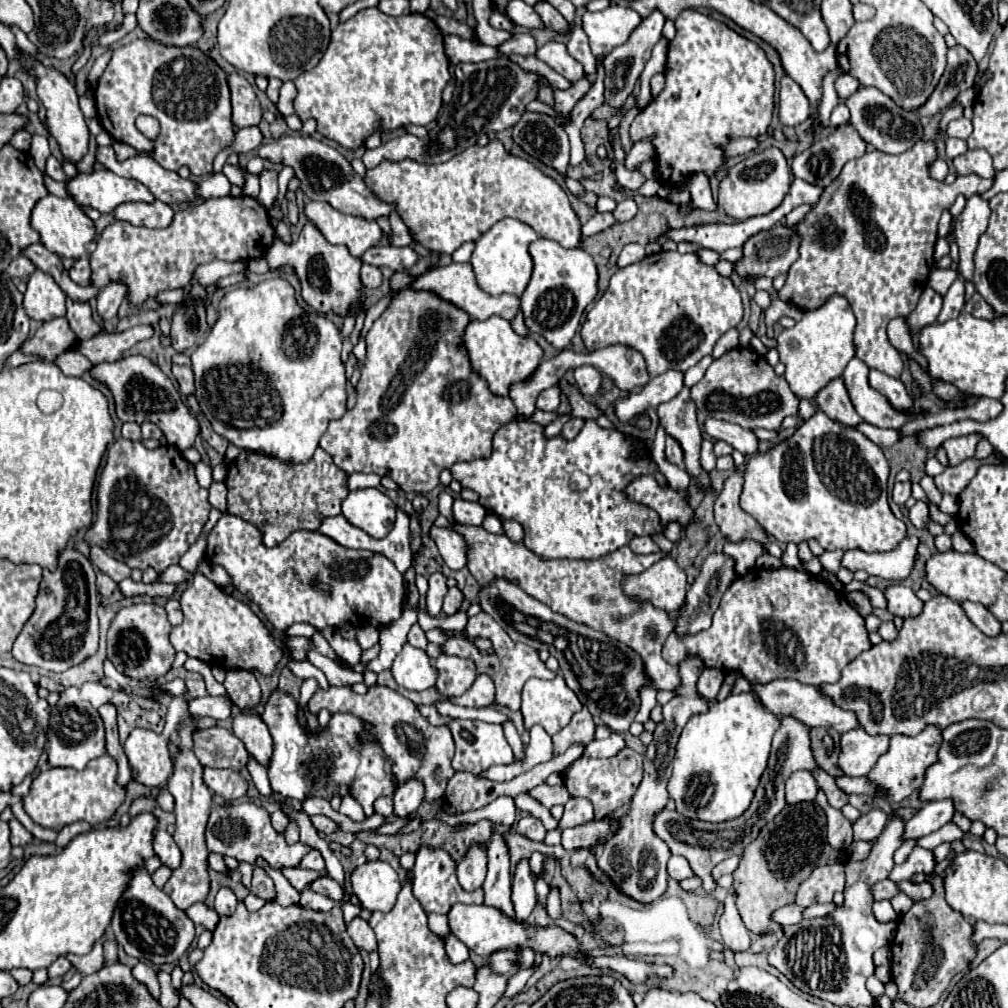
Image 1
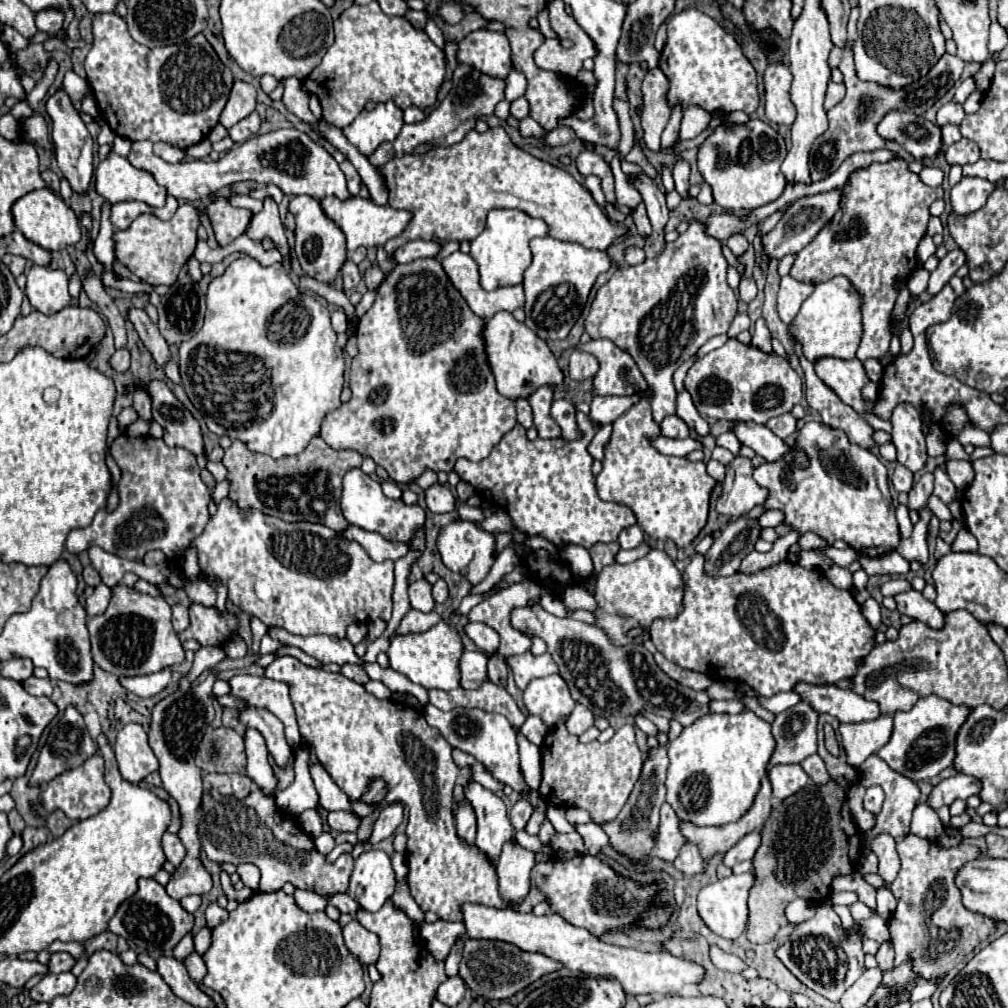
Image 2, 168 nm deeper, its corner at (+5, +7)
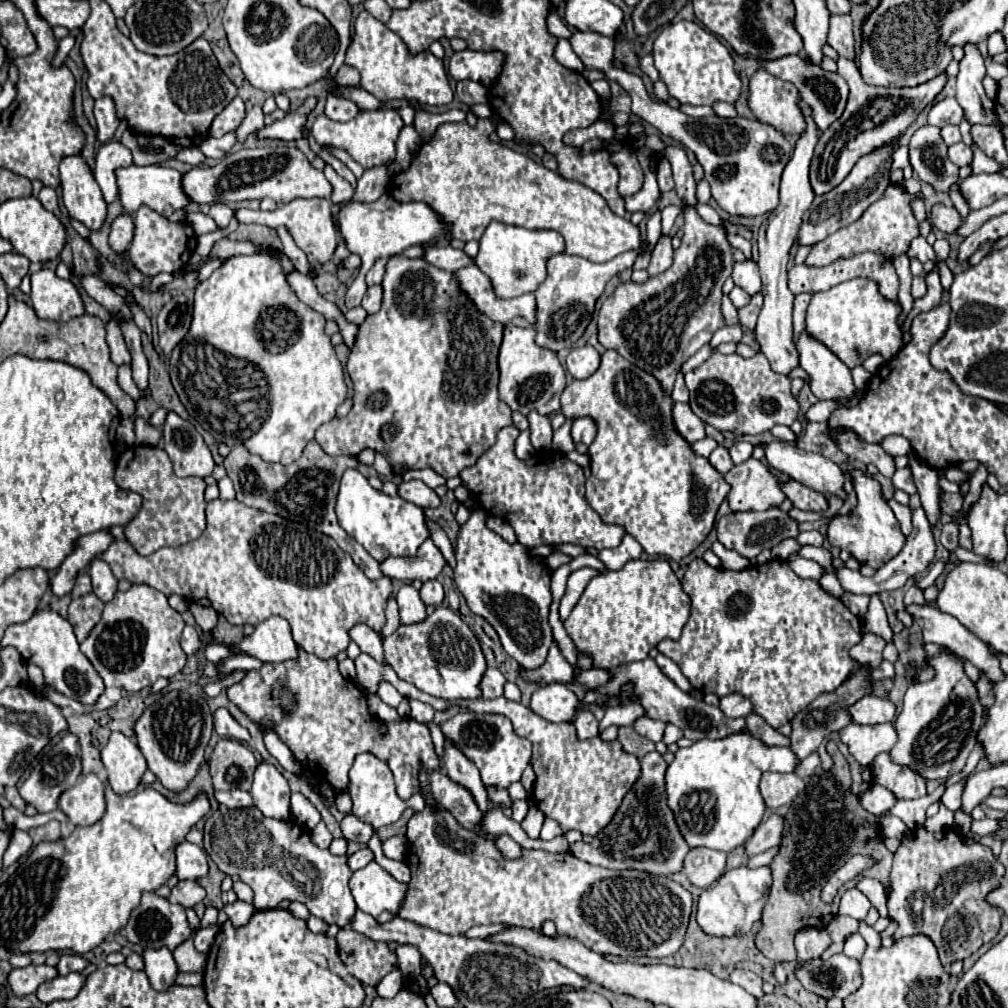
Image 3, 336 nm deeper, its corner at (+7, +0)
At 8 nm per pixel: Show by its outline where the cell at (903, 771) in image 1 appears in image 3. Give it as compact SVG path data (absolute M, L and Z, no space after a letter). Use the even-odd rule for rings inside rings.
M948 649L928 659L928 663L934 667L936 677L932 681L914 683L908 687L902 711L894 721L898 741L890 751L894 763L902 763L902 767L918 771L918 775L922 775L926 781L948 779L964 769L966 759L976 745L976 733L982 725L984 713L984 707L980 705L976 689L966 677L962 663L956 661Z

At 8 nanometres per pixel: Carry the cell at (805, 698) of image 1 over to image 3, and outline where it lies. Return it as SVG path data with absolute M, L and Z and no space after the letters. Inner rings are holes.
M866 695L848 707L848 715L858 725L876 725L892 721L896 715L896 707L884 697Z

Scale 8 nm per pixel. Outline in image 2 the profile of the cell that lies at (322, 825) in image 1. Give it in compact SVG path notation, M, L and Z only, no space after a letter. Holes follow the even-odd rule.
M340 810L328 814L328 826L338 832L356 832L360 826L360 816L352 810Z

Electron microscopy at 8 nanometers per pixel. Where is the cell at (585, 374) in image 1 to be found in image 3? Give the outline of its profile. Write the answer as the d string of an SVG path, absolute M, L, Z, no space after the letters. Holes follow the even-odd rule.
M590 345L572 349L566 359L566 369L574 379L588 379L590 375L596 373L598 367L600 367L600 355Z

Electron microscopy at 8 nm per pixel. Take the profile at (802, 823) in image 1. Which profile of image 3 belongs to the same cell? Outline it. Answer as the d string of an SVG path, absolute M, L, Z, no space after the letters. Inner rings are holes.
M834 741L826 743L828 755L834 759L834 767L822 773L806 785L806 789L794 799L784 815L786 827L782 829L782 843L776 857L770 863L772 887L762 911L762 927L758 929L754 943L772 961L796 961L794 935L802 927L826 927L838 909L838 897L832 903L822 903L820 891L826 879L842 867L852 855L866 855L866 845L884 845L878 825L862 827L866 819L876 819L862 809L858 795L850 793L850 769Z

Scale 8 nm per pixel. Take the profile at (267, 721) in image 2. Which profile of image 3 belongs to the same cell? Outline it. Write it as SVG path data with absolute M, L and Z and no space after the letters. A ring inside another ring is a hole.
M218 709L214 713L214 729L220 737L230 737L230 739L236 739L236 741L248 741L250 739L248 729L238 725L226 709Z

